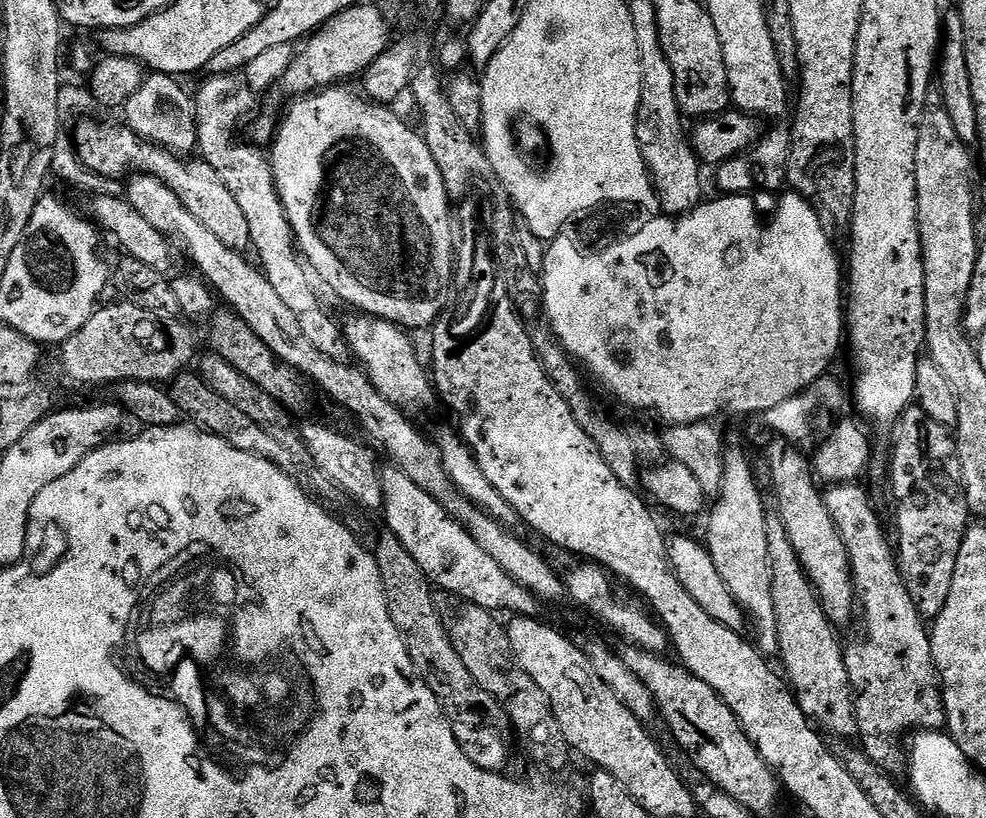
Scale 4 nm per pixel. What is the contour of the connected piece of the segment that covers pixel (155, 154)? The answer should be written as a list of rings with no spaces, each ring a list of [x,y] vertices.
[[[80,118],[75,121],[77,124],[74,143],[78,158],[90,171],[116,180],[131,177],[133,174],[158,178],[166,182],[166,186],[170,186],[170,190],[174,190],[174,194],[182,198],[182,206],[186,206],[186,210],[190,210],[190,214],[194,214],[194,218],[203,222],[213,234],[218,234],[218,238],[222,238],[226,246],[244,250],[251,245],[246,214],[242,214],[234,194],[230,194],[230,189],[226,187],[226,182],[218,178],[218,170],[214,170],[214,166],[199,158],[176,155],[168,148],[144,140],[127,126],[107,128],[96,120],[88,119],[92,118]]]

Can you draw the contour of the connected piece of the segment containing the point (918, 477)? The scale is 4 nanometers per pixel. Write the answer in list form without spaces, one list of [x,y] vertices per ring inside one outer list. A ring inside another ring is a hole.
[[[919,406],[907,408],[904,413],[900,415],[900,419],[896,421],[894,431],[896,431],[896,445],[892,448],[892,516],[896,519],[894,551],[900,566],[900,573],[904,576],[904,585],[910,594],[910,598],[914,602],[914,606],[920,611],[921,616],[934,618],[940,613],[942,606],[946,606],[946,598],[950,598],[950,582],[954,582],[954,566],[958,562],[958,550],[962,546],[964,533],[967,532],[970,527],[970,513],[968,503],[966,502],[964,487],[962,486],[962,466],[958,462],[956,437],[948,428],[938,422],[934,422],[934,418],[930,418],[930,414],[926,414],[926,410],[922,410]]]

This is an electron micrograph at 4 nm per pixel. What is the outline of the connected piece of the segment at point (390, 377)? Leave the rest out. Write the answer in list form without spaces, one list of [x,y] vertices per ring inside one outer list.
[[[356,314],[349,324],[343,325],[343,330],[348,337],[351,355],[357,356],[355,359],[366,369],[374,386],[391,404],[396,404],[412,414],[431,406],[432,396],[434,400],[433,381],[429,373],[428,376],[424,373],[424,364],[408,337],[411,335],[401,325],[367,314]]]

